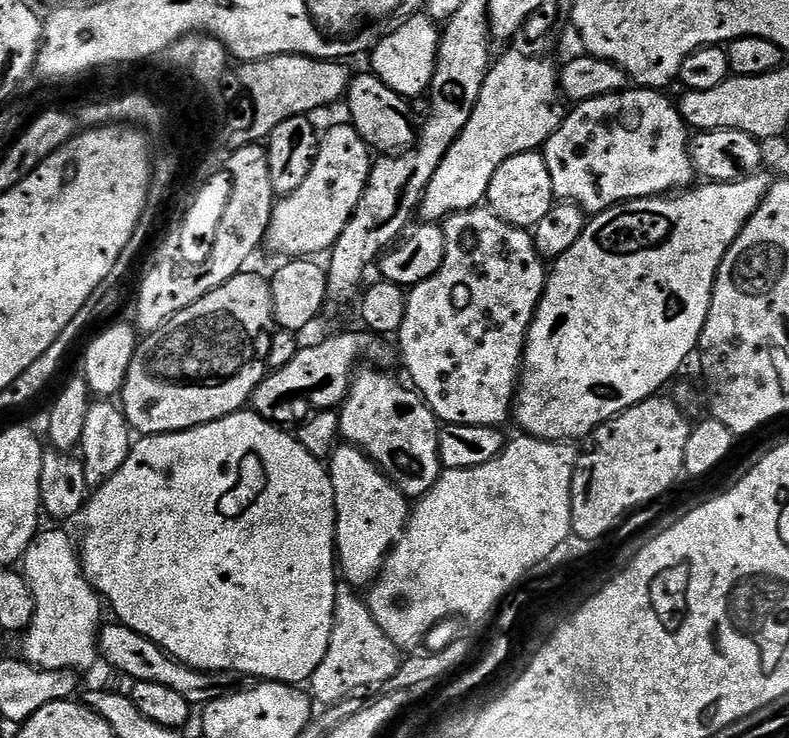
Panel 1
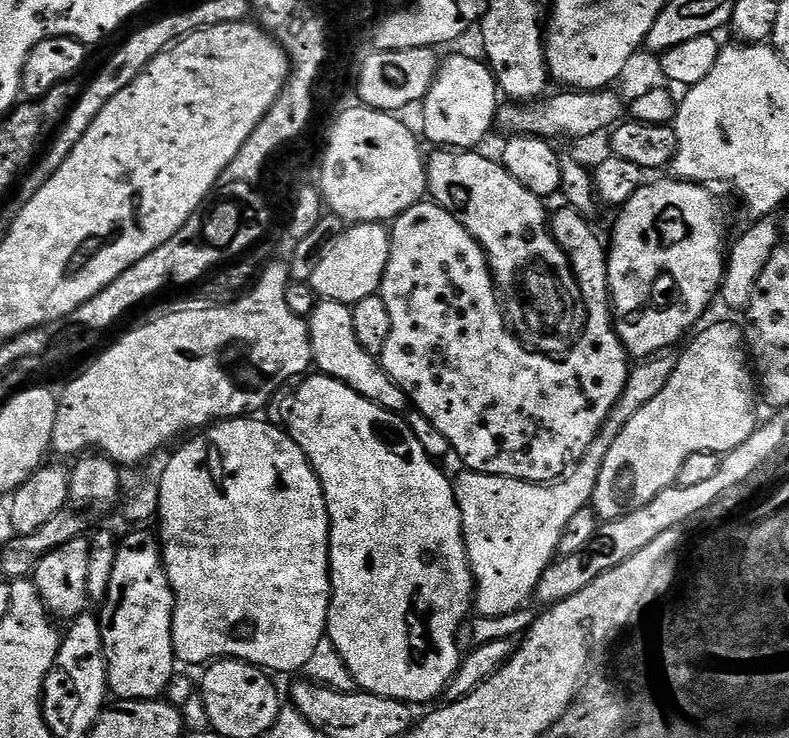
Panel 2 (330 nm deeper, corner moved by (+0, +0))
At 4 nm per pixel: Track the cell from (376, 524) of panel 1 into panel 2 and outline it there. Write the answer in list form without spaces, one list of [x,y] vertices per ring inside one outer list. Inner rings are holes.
[[[315,374],[315,375],[316,375],[316,376],[312,376],[312,375],[309,375],[309,376],[308,376],[308,377],[307,377],[307,378],[304,378],[304,379],[301,379],[301,380],[300,380],[300,381],[299,381],[299,384],[300,384],[300,383],[301,383],[301,384],[300,384],[300,389],[298,389],[298,390],[297,390],[297,392],[296,392],[296,397],[294,397],[294,398],[293,398],[293,400],[292,400],[292,413],[290,413],[290,414],[289,414],[289,416],[288,416],[288,424],[287,424],[287,423],[286,423],[286,431],[287,431],[287,433],[288,433],[288,435],[289,435],[289,436],[291,436],[291,438],[292,438],[292,440],[293,440],[293,442],[294,442],[294,443],[295,443],[295,444],[296,444],[296,445],[298,445],[298,447],[300,447],[300,448],[301,448],[301,449],[302,449],[302,451],[304,451],[304,453],[305,453],[305,454],[306,454],[306,458],[307,458],[307,459],[308,459],[308,461],[309,461],[309,462],[310,462],[310,466],[311,466],[311,467],[312,467],[312,468],[313,468],[313,469],[314,469],[314,471],[315,471],[315,472],[316,472],[316,477],[318,477],[318,478],[319,478],[319,480],[320,480],[320,485],[321,485],[321,486],[322,486],[322,490],[323,490],[323,491],[324,491],[324,497],[325,497],[325,498],[326,498],[326,510],[327,510],[327,511],[328,511],[328,521],[329,521],[329,522],[330,522],[330,534],[329,534],[329,535],[328,535],[328,566],[329,566],[329,569],[330,569],[330,575],[331,575],[331,578],[332,578],[332,601],[331,601],[331,602],[330,602],[330,606],[329,606],[329,607],[328,607],[328,627],[327,627],[327,629],[326,629],[326,636],[327,636],[327,639],[330,639],[330,640],[332,640],[332,641],[333,641],[333,642],[334,642],[334,646],[335,646],[335,647],[336,647],[336,649],[337,649],[337,650],[338,650],[338,654],[342,654],[342,662],[346,662],[346,666],[347,666],[347,667],[348,667],[348,669],[349,669],[349,670],[350,670],[350,674],[351,674],[351,675],[352,675],[352,677],[354,677],[354,679],[355,679],[355,680],[356,680],[356,686],[357,686],[357,689],[360,689],[360,690],[363,690],[363,691],[366,691],[366,692],[369,692],[369,693],[370,693],[370,694],[374,694],[374,695],[375,695],[375,696],[381,696],[381,697],[382,697],[382,698],[390,698],[390,699],[391,699],[391,700],[401,700],[401,702],[403,702],[403,703],[404,703],[404,704],[407,704],[407,705],[409,705],[409,706],[417,706],[417,705],[416,705],[416,704],[428,704],[428,703],[429,703],[429,704],[428,704],[428,705],[431,705],[431,704],[432,704],[432,703],[433,703],[433,702],[436,702],[436,701],[432,701],[432,702],[431,702],[431,700],[436,700],[436,699],[438,699],[438,698],[439,698],[439,696],[441,696],[441,697],[443,697],[443,696],[444,696],[444,695],[445,695],[445,692],[446,692],[446,689],[447,689],[447,687],[448,687],[448,683],[449,683],[449,682],[450,682],[450,681],[452,681],[452,679],[453,679],[453,678],[454,678],[454,674],[455,674],[455,673],[456,673],[456,672],[457,672],[457,670],[458,670],[458,669],[459,669],[459,668],[460,668],[460,661],[461,661],[461,659],[462,659],[462,651],[461,651],[461,652],[460,652],[460,636],[459,636],[459,632],[460,632],[460,627],[462,627],[462,626],[463,626],[463,624],[464,624],[464,619],[466,619],[466,618],[467,618],[467,616],[468,616],[468,611],[469,611],[469,612],[470,612],[470,613],[471,613],[471,612],[472,612],[472,611],[473,611],[473,608],[474,608],[474,581],[473,581],[473,578],[472,578],[472,568],[471,568],[471,567],[470,567],[470,565],[469,565],[469,564],[468,564],[468,551],[467,551],[467,550],[466,550],[466,546],[465,546],[465,545],[464,545],[464,527],[463,527],[463,526],[462,526],[462,514],[461,514],[461,513],[460,513],[460,507],[459,507],[459,506],[458,506],[458,502],[457,502],[457,501],[456,501],[456,490],[455,490],[455,487],[454,487],[454,484],[453,484],[453,481],[452,481],[452,480],[451,480],[451,479],[450,479],[450,476],[449,476],[449,480],[448,480],[448,476],[447,476],[447,474],[446,474],[446,473],[444,473],[444,472],[443,472],[443,470],[442,470],[442,469],[440,469],[440,468],[439,468],[439,467],[441,467],[441,465],[440,465],[440,464],[439,464],[439,463],[437,463],[437,461],[435,461],[435,460],[432,460],[432,459],[431,459],[431,457],[429,457],[429,456],[428,456],[428,455],[427,455],[427,454],[425,454],[425,453],[424,453],[424,452],[423,452],[423,448],[422,448],[422,445],[421,445],[421,443],[420,443],[420,442],[418,442],[418,438],[416,438],[416,437],[415,437],[415,435],[414,435],[414,433],[412,433],[412,431],[411,431],[411,429],[410,429],[410,428],[409,428],[409,427],[408,427],[408,425],[407,425],[407,423],[406,423],[406,420],[405,420],[405,417],[404,417],[404,416],[403,416],[403,415],[400,415],[400,414],[397,414],[397,413],[394,413],[394,412],[387,412],[387,410],[385,410],[385,409],[384,409],[384,408],[383,408],[383,407],[382,407],[382,406],[378,406],[378,405],[377,405],[377,404],[375,404],[375,403],[374,403],[374,402],[370,402],[370,401],[369,401],[369,400],[367,400],[367,399],[366,399],[366,398],[362,398],[362,394],[358,394],[358,393],[357,393],[357,392],[355,392],[355,391],[354,391],[354,390],[350,390],[350,386],[346,386],[346,385],[345,385],[345,384],[344,384],[344,383],[342,383],[342,381],[340,381],[340,380],[335,380],[335,379],[334,379],[334,378],[330,378],[330,377],[329,377],[329,376],[325,376],[325,375],[323,375],[323,374]]]

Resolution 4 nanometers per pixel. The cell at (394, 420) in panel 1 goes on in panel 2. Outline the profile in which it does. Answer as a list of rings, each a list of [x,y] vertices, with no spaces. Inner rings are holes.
[[[320,300],[306,321],[312,339],[312,362],[323,375],[342,381],[350,386],[350,390],[362,394],[362,398],[382,406],[387,412],[400,414],[405,411],[403,408],[409,407],[408,396],[392,381],[383,363],[358,346],[358,334],[354,334],[354,318],[349,305]]]

